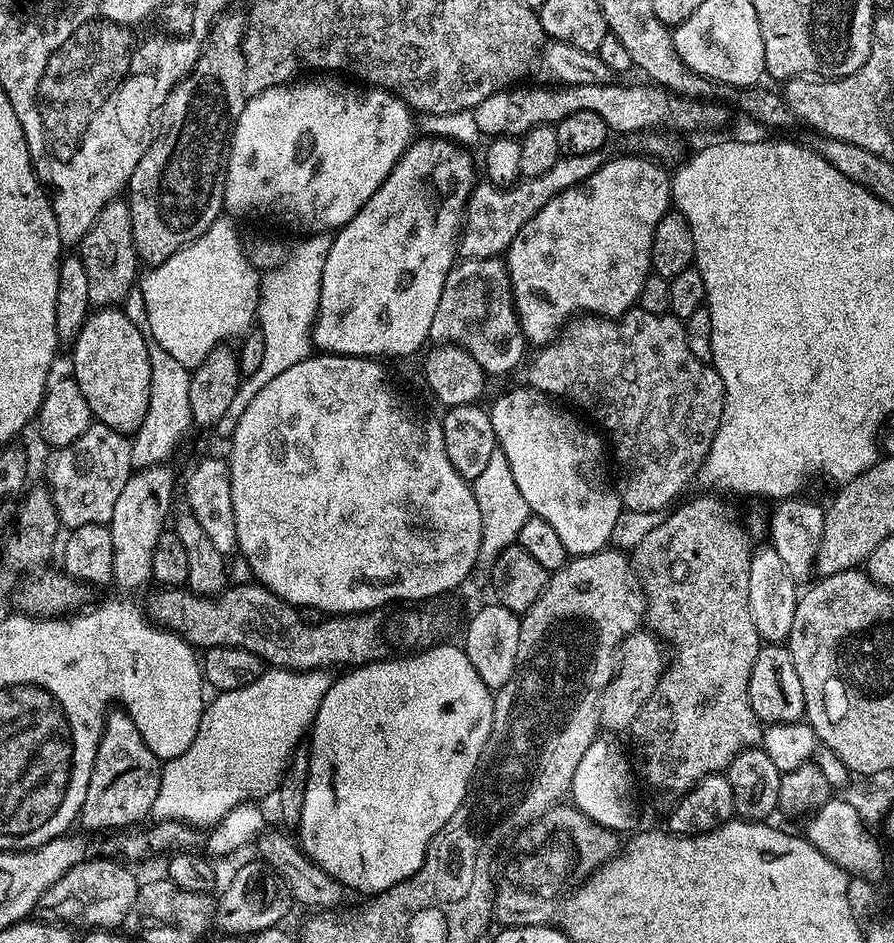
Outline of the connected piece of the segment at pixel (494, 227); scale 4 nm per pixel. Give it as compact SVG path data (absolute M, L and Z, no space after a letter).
M603 151L573 156L561 155L560 159L554 162L554 166L546 170L546 174L525 176L515 184L507 186L487 182L477 183L472 189L464 211L464 227L460 229L458 241L459 255L466 260L481 260L491 256L503 257L507 253L510 242L516 240L518 230L522 230L522 226L526 226L526 222L530 222L530 218L534 218L534 214L538 214L538 210L542 210L542 206L546 206L550 198L590 178L594 170L604 165L605 159Z

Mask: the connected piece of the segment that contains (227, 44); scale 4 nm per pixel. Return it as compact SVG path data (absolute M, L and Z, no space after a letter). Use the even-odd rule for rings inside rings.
M225 11L216 17L212 31L200 53L198 62L179 80L166 98L162 115L158 120L158 131L152 145L142 154L142 162L134 166L126 189L130 210L130 226L134 230L134 246L137 257L145 265L161 264L170 254L184 248L198 238L225 211L224 183L228 167L228 145L232 143L232 132L244 109L249 94L246 90L246 58L244 57L244 31L246 16L242 11Z

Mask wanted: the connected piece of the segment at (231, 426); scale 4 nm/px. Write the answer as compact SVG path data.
M318 232L309 235L305 240L308 241L298 245L293 252L291 249L277 268L267 269L260 277L256 324L262 330L266 358L262 358L262 363L258 365L258 370L254 370L254 374L241 379L238 394L234 394L230 410L226 410L226 418L216 424L215 435L231 438L242 410L250 406L258 390L278 378L278 374L290 370L290 366L298 366L298 362L313 355L312 323L316 320L318 302L322 294L322 269L326 267L326 254L330 254L332 236L326 232Z

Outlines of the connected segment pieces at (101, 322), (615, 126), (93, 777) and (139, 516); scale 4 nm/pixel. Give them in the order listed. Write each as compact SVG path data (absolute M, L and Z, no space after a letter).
M116 306L93 311L71 345L71 379L82 390L82 398L86 398L93 417L110 426L110 430L136 433L146 416L151 380L149 345L142 328L130 322Z
M648 82L640 84L565 84L563 86L552 86L556 88L520 88L524 86L509 86L500 92L490 94L486 102L482 102L473 108L474 119L478 122L478 130L481 137L495 138L497 136L523 137L525 132L537 128L540 124L558 125L562 118L579 112L593 112L606 122L609 133L627 134L630 132L642 132L645 130L671 130L673 133L680 132L708 132L711 128L720 128L728 120L729 109L720 102L709 102L706 100L688 100L684 96L673 96L659 86L653 86Z
M123 710L109 711L104 718L104 732L100 735L98 750L94 758L94 770L90 770L90 786L86 786L86 802L82 806L78 817L79 823L93 828L96 832L108 832L111 828L116 830L128 830L139 820L149 819L152 816L154 798L158 798L158 786L162 761L152 753L143 732L133 722L131 716Z
M167 463L133 471L132 477L122 486L118 502L114 502L112 521L107 524L113 536L113 568L111 579L124 592L136 592L152 580L152 559L158 546L158 538L166 530L173 515L172 491L176 488L176 476Z

